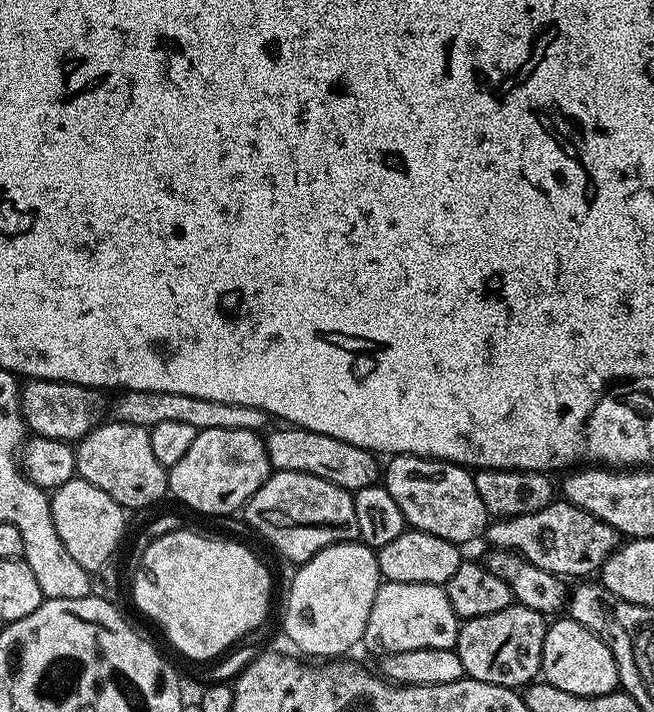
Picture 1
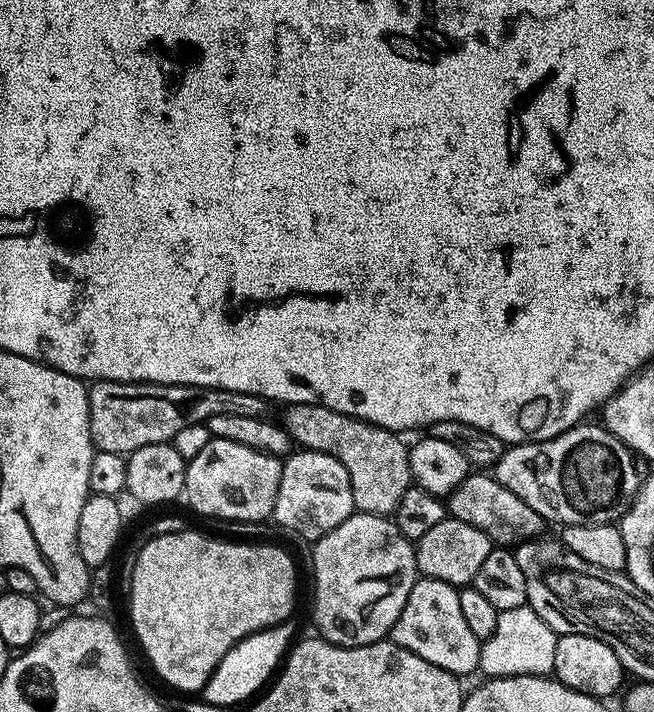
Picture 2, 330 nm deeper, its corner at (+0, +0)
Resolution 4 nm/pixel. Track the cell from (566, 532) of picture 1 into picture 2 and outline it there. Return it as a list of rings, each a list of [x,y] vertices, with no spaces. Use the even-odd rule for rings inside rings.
[[[467,475],[447,497],[446,508],[455,519],[470,526],[478,526],[500,546],[512,546],[533,537],[540,529],[540,512],[526,506],[518,494],[497,482],[495,475]]]

